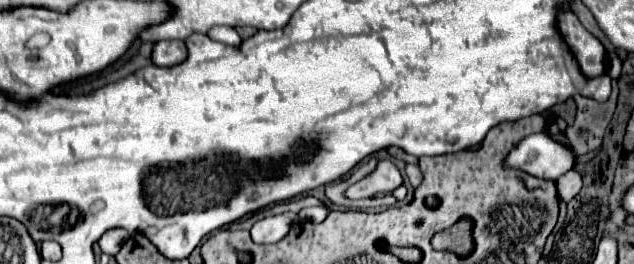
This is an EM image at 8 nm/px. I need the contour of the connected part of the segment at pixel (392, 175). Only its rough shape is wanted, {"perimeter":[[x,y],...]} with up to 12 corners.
{"perimeter":[[391,160],[351,184],[347,198],[389,194],[403,178]]}

